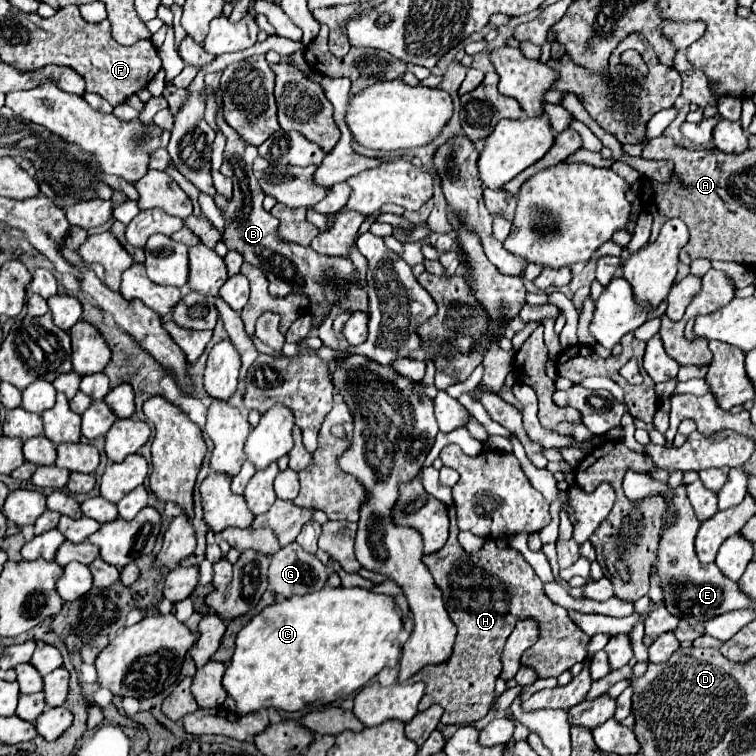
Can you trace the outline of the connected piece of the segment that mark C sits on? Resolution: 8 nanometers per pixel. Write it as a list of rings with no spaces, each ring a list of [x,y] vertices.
[[[322,588],[306,596],[292,596],[264,608],[236,636],[236,650],[224,672],[222,686],[236,702],[236,714],[246,716],[260,708],[298,712],[326,706],[364,688],[382,668],[392,668],[400,660],[398,632],[402,614],[390,596],[364,588]]]

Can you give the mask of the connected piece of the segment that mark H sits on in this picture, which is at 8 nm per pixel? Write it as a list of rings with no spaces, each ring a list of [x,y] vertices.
[[[448,504],[448,516],[448,542],[442,550],[428,554],[422,560],[428,566],[436,586],[442,590],[444,606],[450,614],[450,620],[458,628],[454,654],[448,664],[440,664],[436,668],[426,666],[408,682],[420,680],[426,684],[418,708],[420,712],[430,708],[432,704],[440,704],[444,708],[440,722],[444,726],[462,726],[474,724],[488,714],[492,704],[494,680],[502,672],[502,648],[518,620],[532,618],[540,626],[538,642],[522,656],[522,666],[534,668],[542,678],[560,676],[576,662],[582,662],[590,638],[568,618],[564,608],[548,600],[542,588],[542,580],[536,576],[536,572],[520,552],[516,552],[514,548],[498,548],[494,540],[486,540],[478,552],[468,554],[456,540],[456,518],[452,504]]]

